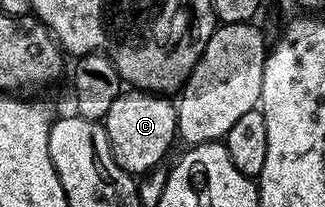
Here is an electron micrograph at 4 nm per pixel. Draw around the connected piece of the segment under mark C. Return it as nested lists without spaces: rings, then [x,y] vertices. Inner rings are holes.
[[[132,88],[121,92],[118,100],[110,104],[110,112],[106,112],[102,121],[114,160],[133,176],[143,176],[149,170],[157,169],[167,156],[172,141],[176,142],[178,138],[177,103],[171,97],[146,90]]]

